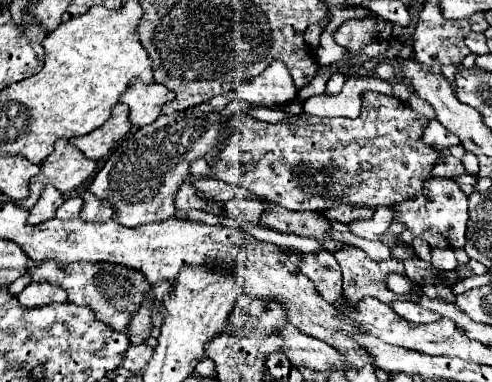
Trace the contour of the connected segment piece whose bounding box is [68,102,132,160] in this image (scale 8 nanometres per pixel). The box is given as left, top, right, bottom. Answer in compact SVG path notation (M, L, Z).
M118 102L118 104L114 104L112 116L110 116L110 120L108 120L104 126L92 130L90 134L84 134L84 136L78 136L78 138L70 138L68 142L70 142L72 146L78 146L78 150L80 150L86 158L90 158L90 160L100 160L102 156L108 154L108 150L110 150L116 142L120 142L120 140L128 134L130 126L132 126L132 124L130 124L130 120L128 120L126 104Z

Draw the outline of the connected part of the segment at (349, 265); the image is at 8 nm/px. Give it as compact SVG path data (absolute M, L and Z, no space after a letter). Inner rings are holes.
M344 246L344 248L336 250L334 256L336 256L336 260L338 260L340 268L342 268L342 276L344 276L344 298L346 298L346 302L350 302L350 306L356 306L362 298L368 298L368 296L376 296L378 300L382 300L386 304L392 304L396 300L409 300L409 298L411 301L417 300L414 292L408 294L408 298L406 298L406 296L398 296L398 294L390 292L386 288L386 278L390 274L402 274L402 276L406 276L406 270L404 270L404 264L402 262L398 262L394 258L388 258L388 260L382 260L382 262L374 262L358 246Z

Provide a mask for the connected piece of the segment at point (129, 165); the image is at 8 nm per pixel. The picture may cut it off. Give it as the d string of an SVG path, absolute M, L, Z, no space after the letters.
M198 104L180 112L172 112L172 114L160 114L158 120L154 120L148 126L138 128L132 136L126 138L126 142L122 140L112 154L108 156L104 168L96 174L96 178L90 184L90 192L94 192L98 198L108 200L110 204L114 204L114 210L118 210L116 220L122 226L140 226L146 222L160 222L166 218L172 218L176 214L174 208L174 196L176 194L168 194L168 190L176 190L184 180L190 178L190 162L196 158L212 158L212 154L218 150L218 136L224 130L224 116L216 110L212 110L212 106L206 104Z

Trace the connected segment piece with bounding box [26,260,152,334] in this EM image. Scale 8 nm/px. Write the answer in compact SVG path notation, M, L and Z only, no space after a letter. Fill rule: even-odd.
M44 260L30 264L26 268L26 274L30 274L32 282L48 282L64 288L72 304L88 306L100 322L122 334L128 334L130 320L134 318L138 306L152 290L152 284L146 280L146 276L140 270L126 268L120 264L108 264L108 262L76 262L58 268L54 260Z

